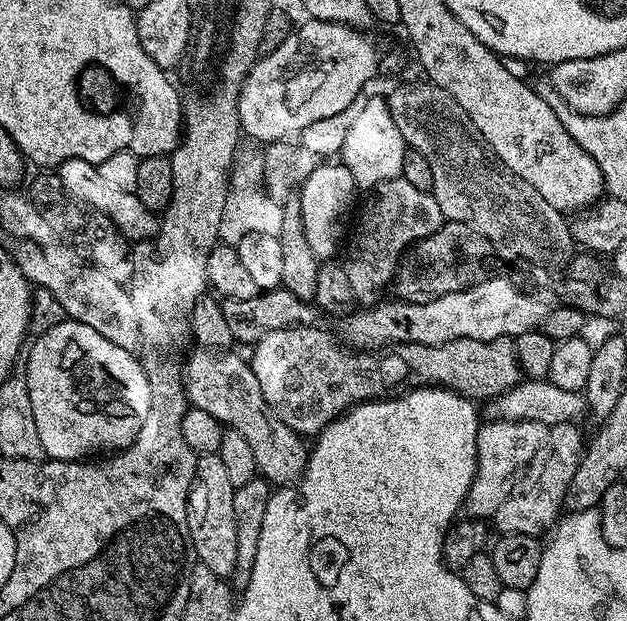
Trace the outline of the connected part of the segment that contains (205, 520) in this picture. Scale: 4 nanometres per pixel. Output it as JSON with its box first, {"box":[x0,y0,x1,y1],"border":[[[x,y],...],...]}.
{"box":[186,455,236,578],"border":[[[218,455],[198,456],[198,465],[186,503],[188,534],[197,563],[208,566],[212,574],[223,578],[233,577],[236,566],[236,513],[232,510],[234,489],[234,483],[229,480],[224,471],[224,462]]]}

